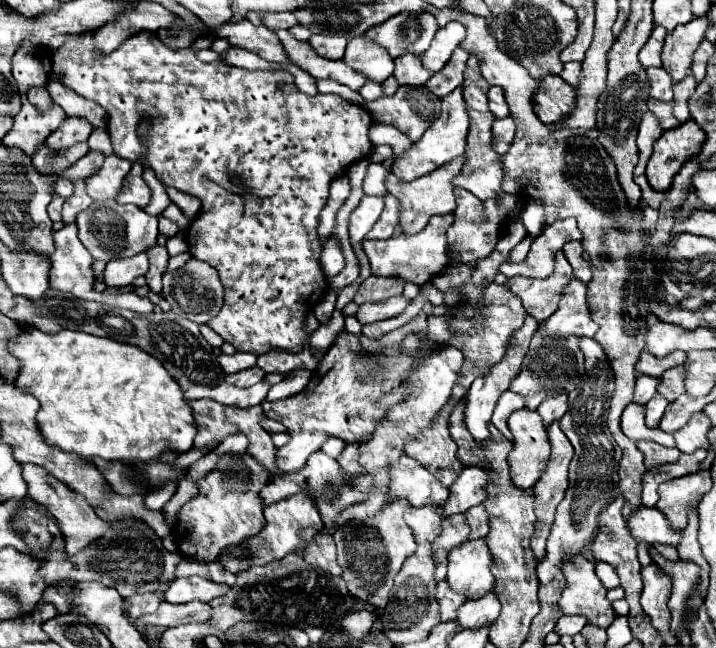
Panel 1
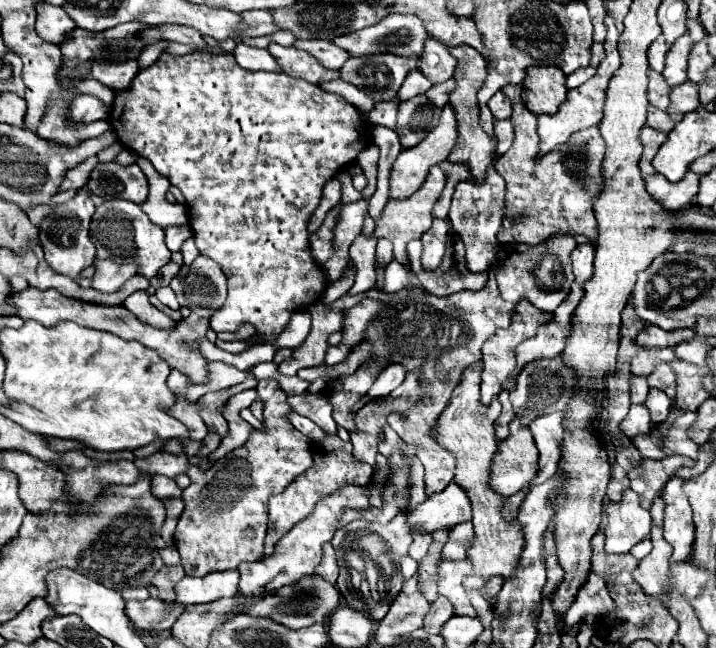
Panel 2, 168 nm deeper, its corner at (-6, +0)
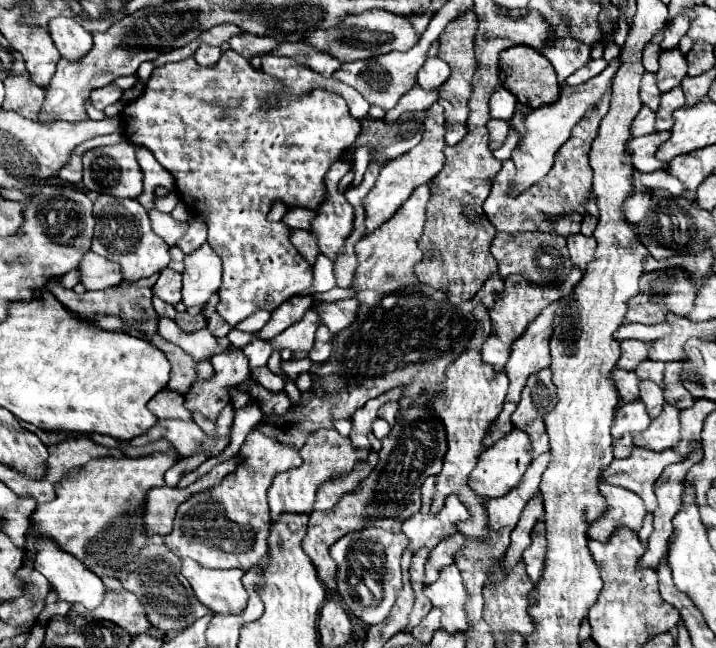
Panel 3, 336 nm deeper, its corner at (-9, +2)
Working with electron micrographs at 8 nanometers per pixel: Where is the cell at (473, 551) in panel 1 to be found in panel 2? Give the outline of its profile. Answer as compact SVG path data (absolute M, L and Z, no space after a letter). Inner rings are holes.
M440 560L438 564L438 594L448 598L456 616L476 616L468 596L464 594L462 580L472 574L472 564L466 560Z

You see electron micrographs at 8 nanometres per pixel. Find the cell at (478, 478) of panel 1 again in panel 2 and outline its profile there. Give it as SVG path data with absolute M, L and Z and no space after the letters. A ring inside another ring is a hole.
M450 482L442 492L432 494L408 514L408 526L410 530L432 534L442 528L454 528L456 524L468 522L470 518L472 508L468 496L464 490L460 490L460 486Z

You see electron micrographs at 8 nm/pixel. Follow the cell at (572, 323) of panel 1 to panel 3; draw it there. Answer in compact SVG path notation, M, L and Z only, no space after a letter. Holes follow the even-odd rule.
M553 302L549 308L545 308L541 316L533 324L529 324L527 330L513 342L511 358L505 368L509 378L509 392L507 392L509 402L517 404L521 388L525 386L527 378L551 364L551 356L549 356L551 332L541 332L541 324L545 324L545 320L553 320L557 308L559 302Z

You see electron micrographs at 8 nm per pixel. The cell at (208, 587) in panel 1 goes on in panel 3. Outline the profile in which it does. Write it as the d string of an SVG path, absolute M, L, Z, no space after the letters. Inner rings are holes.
M185 558L181 572L203 606L219 614L237 614L245 608L247 590L241 582L243 570L211 570Z

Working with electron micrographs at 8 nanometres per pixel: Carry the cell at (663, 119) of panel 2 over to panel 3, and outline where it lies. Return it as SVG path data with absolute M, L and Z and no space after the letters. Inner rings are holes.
M643 106L641 112L637 114L633 128L631 128L633 136L643 136L643 134L653 134L655 132L655 112L651 112L651 108Z

